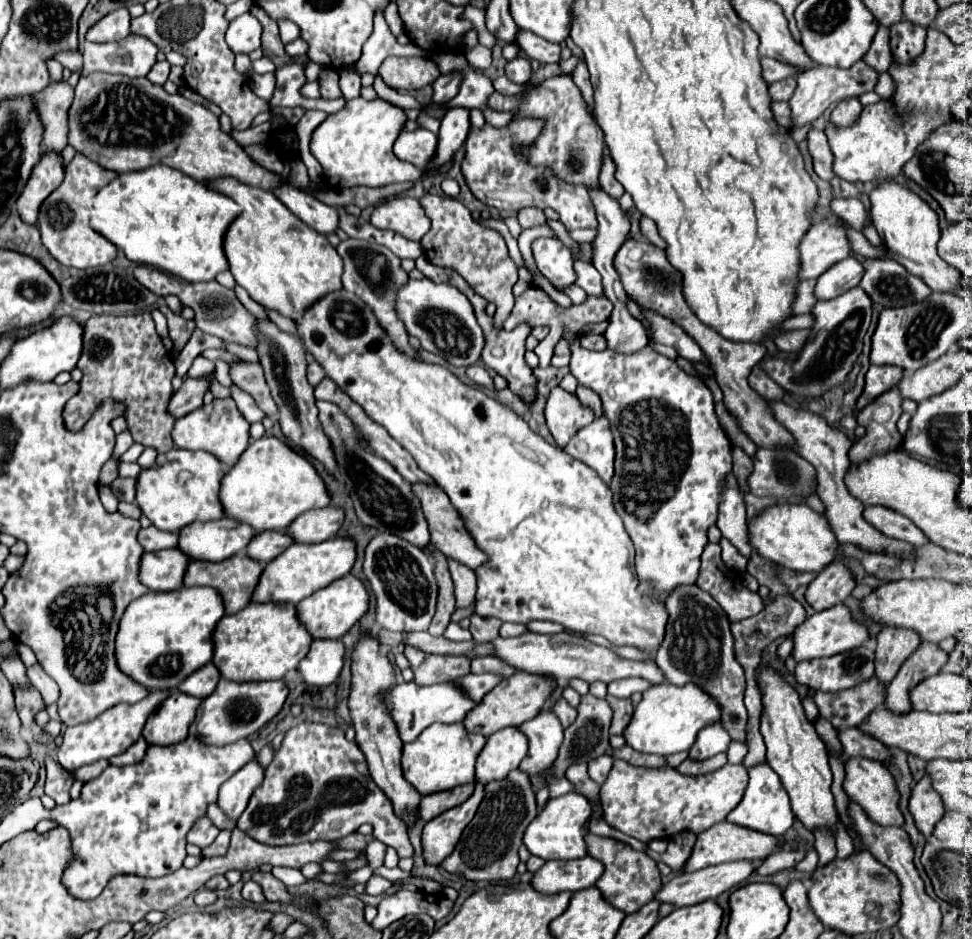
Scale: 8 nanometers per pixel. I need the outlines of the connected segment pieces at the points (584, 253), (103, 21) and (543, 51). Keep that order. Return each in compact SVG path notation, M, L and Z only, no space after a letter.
M590 242L578 244L578 252L572 252L572 260L582 260L582 262L592 264L592 260L594 260L594 248L592 248L592 244Z
M128 8L124 10L112 10L112 14L106 14L96 22L88 32L88 42L118 42L124 40L130 34L130 14Z
M520 30L518 44L528 54L528 58L538 60L540 64L560 64L562 62L558 44L546 42L544 38L538 38L536 34L532 34L528 30Z

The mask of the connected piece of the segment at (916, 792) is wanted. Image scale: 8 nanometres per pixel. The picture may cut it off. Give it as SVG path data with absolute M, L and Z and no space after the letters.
M922 778L910 794L908 800L908 810L916 822L916 828L920 830L920 834L924 834L926 838L932 834L934 824L938 818L942 818L944 814L944 804L942 798L936 794L936 790L930 784L930 778Z

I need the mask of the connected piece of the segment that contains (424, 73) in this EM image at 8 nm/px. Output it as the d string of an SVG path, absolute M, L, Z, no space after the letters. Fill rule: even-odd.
M390 56L378 70L380 78L394 90L416 90L432 84L440 72L428 58L396 58Z

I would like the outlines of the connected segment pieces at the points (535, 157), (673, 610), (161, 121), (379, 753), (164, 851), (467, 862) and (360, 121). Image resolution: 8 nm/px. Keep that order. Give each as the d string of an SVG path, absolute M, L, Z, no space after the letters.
M556 76L550 80L544 80L540 86L536 86L528 96L502 96L494 92L488 98L488 108L506 112L518 108L518 116L536 116L544 118L546 126L542 134L538 136L536 144L528 148L528 160L532 164L548 166L556 172L558 178L572 182L572 184L584 184L584 186L596 186L598 174L602 166L602 152L604 152L604 132L596 124L596 120L588 114L586 102L578 90L578 86L572 82L570 76Z
M680 586L666 598L668 624L664 640L656 652L656 666L662 670L664 678L670 684L686 684L694 682L712 698L716 698L722 706L722 726L732 736L732 740L746 742L746 706L744 706L744 670L736 662L732 652L732 634L730 622L710 598L696 586Z
M94 72L82 76L68 110L68 144L78 154L112 172L130 172L154 164L172 166L198 182L232 176L244 184L274 190L282 178L256 164L244 148L220 130L218 116L180 94L168 94L148 78Z
M368 636L360 640L352 654L352 692L350 692L350 714L352 714L352 724L356 728L356 742L366 756L370 778L388 796L396 816L408 828L412 828L420 820L418 806L422 796L410 782L406 782L402 774L402 766L400 766L402 740L384 702L380 700L380 692L392 684L396 684L396 676L390 660L384 654L380 654L380 642L376 640L376 636Z
M186 738L186 740L170 746L149 745L144 760L138 762L138 764L130 764L130 766L122 766L122 768L118 768L118 766L108 766L98 778L94 778L94 780L90 780L90 782L84 784L82 794L80 794L78 800L70 800L68 804L56 806L54 810L50 810L50 818L56 820L60 826L64 826L64 828L70 832L72 860L68 862L68 866L66 866L66 870L64 870L64 874L62 874L62 882L64 882L66 890L68 890L74 898L92 900L92 898L96 898L96 896L104 890L106 882L108 882L112 876L116 876L116 874L136 874L136 876L156 878L156 876L164 876L164 874L174 872L176 868L180 868L182 862L184 862L184 858L186 858L186 834L188 834L188 830L192 828L192 824L196 822L198 816L206 814L206 806L208 806L210 802L216 802L220 784L226 782L226 780L228 780L234 772L238 772L242 766L246 766L248 762L252 762L254 756L256 756L256 754L254 754L254 750L252 750L252 746L250 746L248 740L232 742L232 744L226 744L226 746L212 746L212 744L200 742L198 738Z
M512 770L506 778L486 784L486 796L476 816L464 828L460 842L456 844L454 852L442 862L442 868L472 882L510 880L516 874L516 866L520 862L518 848L522 846L522 834L526 826L534 820L534 816L536 796L532 792L528 774L524 774L522 770Z
M360 96L348 100L340 112L330 114L314 130L310 142L310 152L320 162L326 184L334 190L340 190L354 186L382 188L388 184L418 180L422 176L422 170L410 162L398 160L392 152L392 146L398 134L402 132L404 122L406 122L404 110L388 104L382 98L368 102Z

